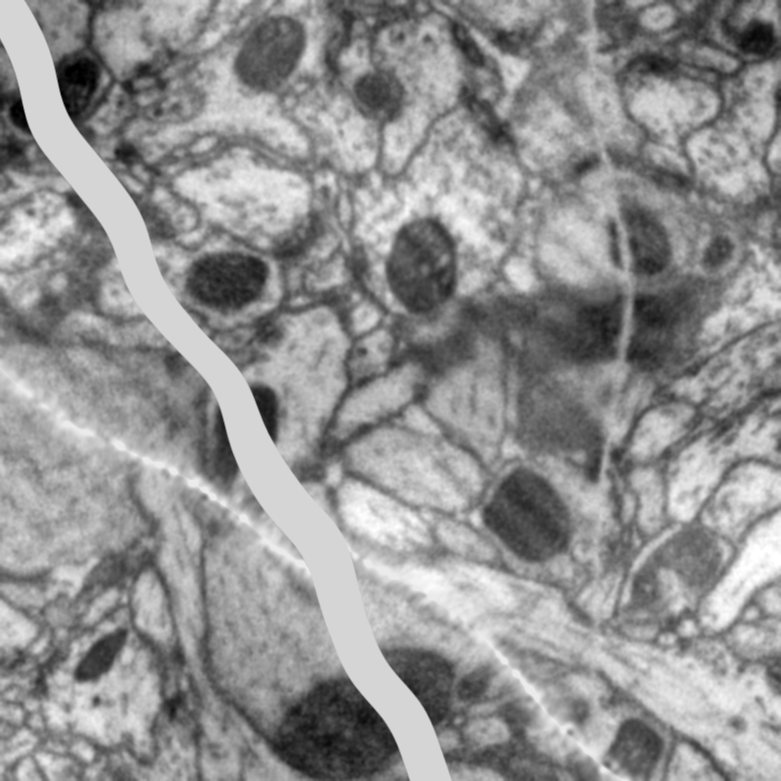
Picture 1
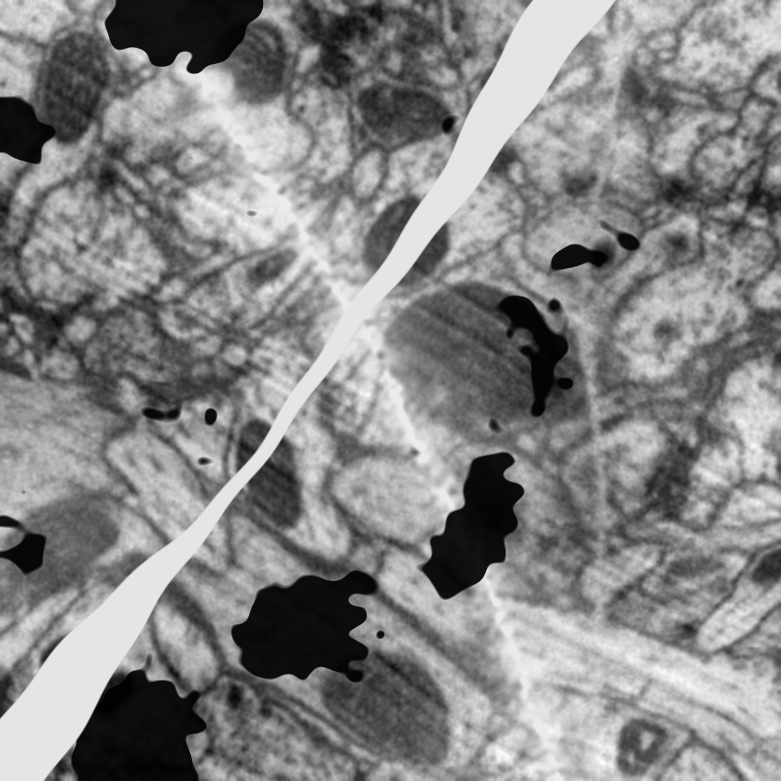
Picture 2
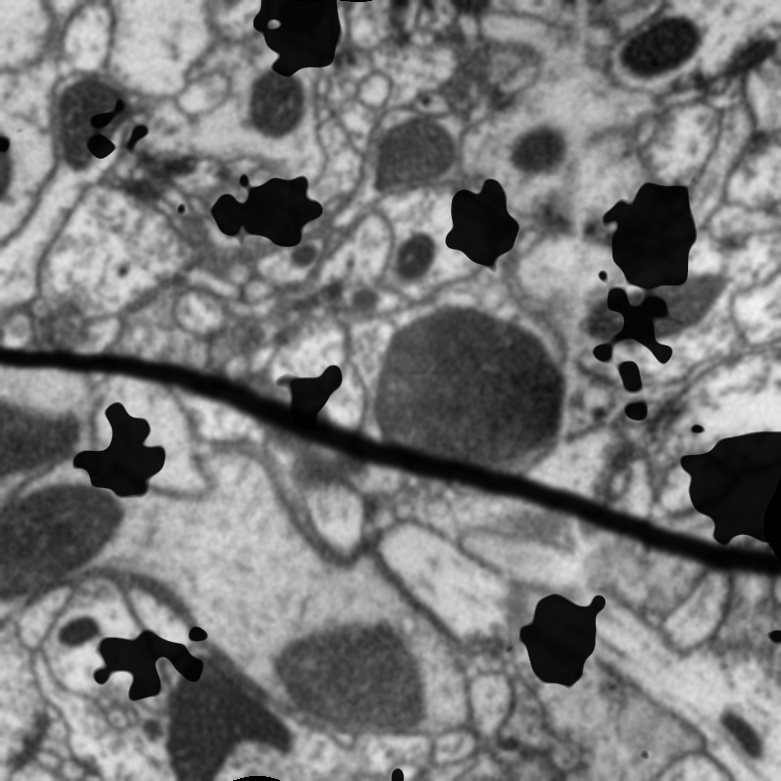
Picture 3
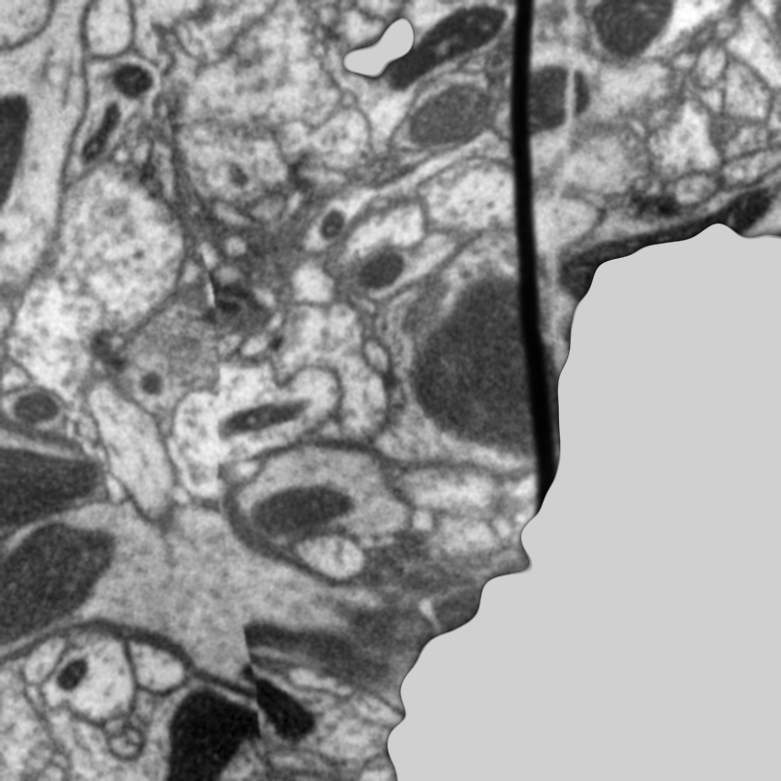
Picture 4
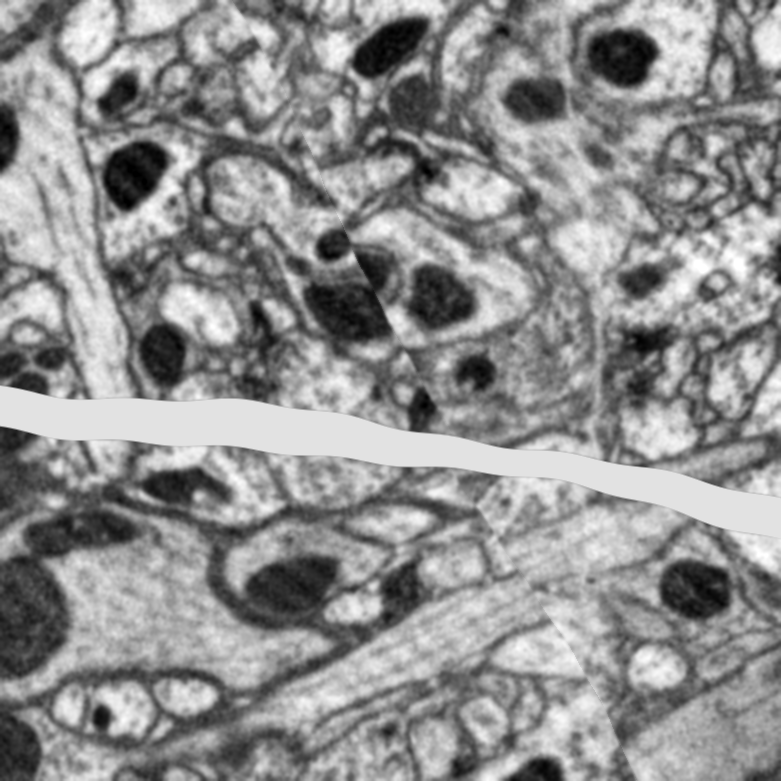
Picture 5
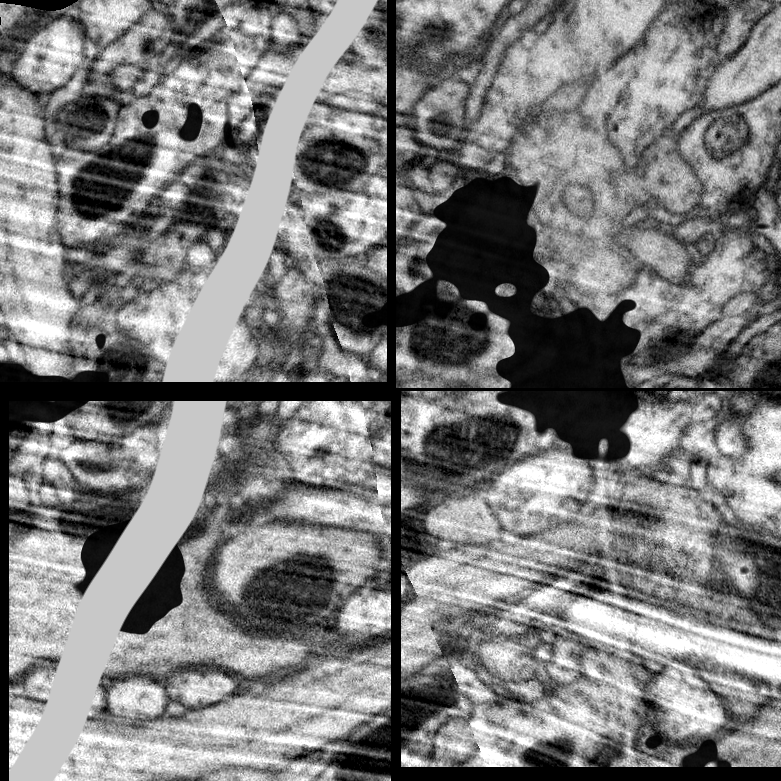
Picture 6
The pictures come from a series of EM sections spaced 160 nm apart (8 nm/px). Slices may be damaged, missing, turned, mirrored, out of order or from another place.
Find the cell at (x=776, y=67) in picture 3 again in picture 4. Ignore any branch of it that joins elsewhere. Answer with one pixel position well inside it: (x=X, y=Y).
(x=746, y=94)

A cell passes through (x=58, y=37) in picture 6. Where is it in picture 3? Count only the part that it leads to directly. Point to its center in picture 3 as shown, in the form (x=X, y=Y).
(x=85, y=39)

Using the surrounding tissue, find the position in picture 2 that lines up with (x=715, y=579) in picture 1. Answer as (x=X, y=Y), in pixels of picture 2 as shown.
(x=743, y=588)

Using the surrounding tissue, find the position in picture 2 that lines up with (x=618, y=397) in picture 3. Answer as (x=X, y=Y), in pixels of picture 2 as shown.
(x=642, y=395)

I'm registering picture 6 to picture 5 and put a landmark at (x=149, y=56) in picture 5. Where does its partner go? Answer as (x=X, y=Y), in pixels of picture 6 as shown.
(x=121, y=60)

